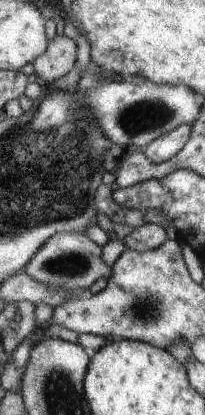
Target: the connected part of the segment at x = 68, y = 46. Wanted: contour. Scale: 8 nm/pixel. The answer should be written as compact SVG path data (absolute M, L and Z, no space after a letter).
M58 35L49 41L47 51L33 63L34 73L40 79L51 83L69 73L77 60L77 43Z

